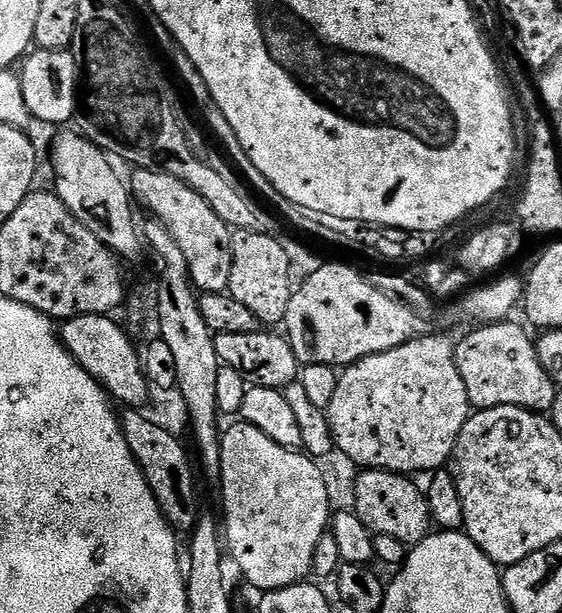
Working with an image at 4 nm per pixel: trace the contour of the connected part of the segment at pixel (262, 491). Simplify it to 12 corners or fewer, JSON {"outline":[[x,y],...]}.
{"outline":[[236,421],[222,535],[257,587],[303,583],[330,527],[315,458]]}

